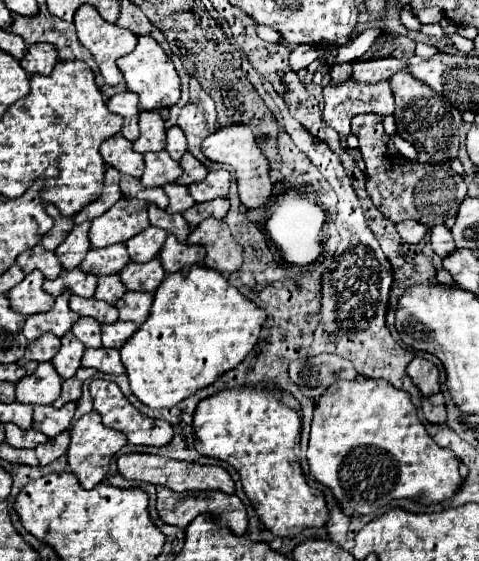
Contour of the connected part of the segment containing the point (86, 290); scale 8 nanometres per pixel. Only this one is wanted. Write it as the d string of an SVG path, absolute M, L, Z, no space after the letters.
M74 269L74 271L62 271L62 275L54 281L46 279L44 289L52 297L58 297L64 289L70 289L74 295L80 295L80 297L94 297L96 283L98 283L98 277L86 275L82 269Z

